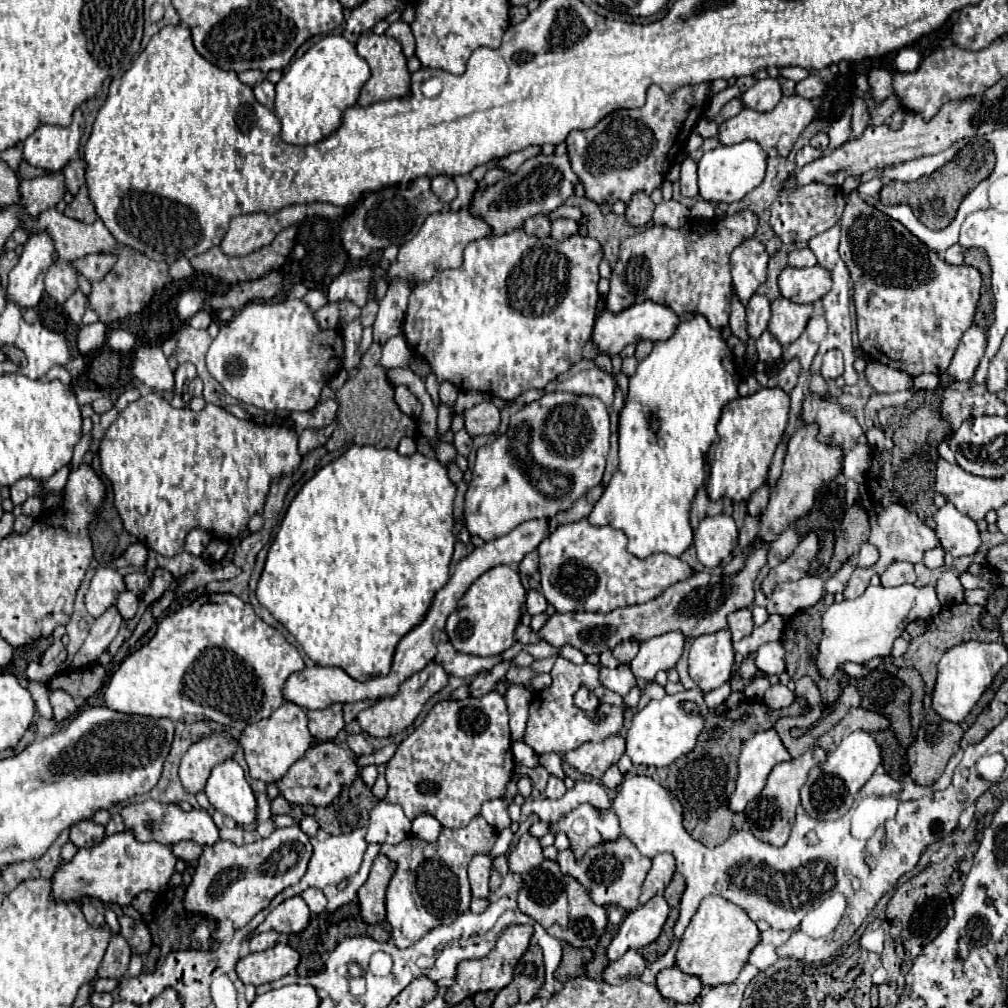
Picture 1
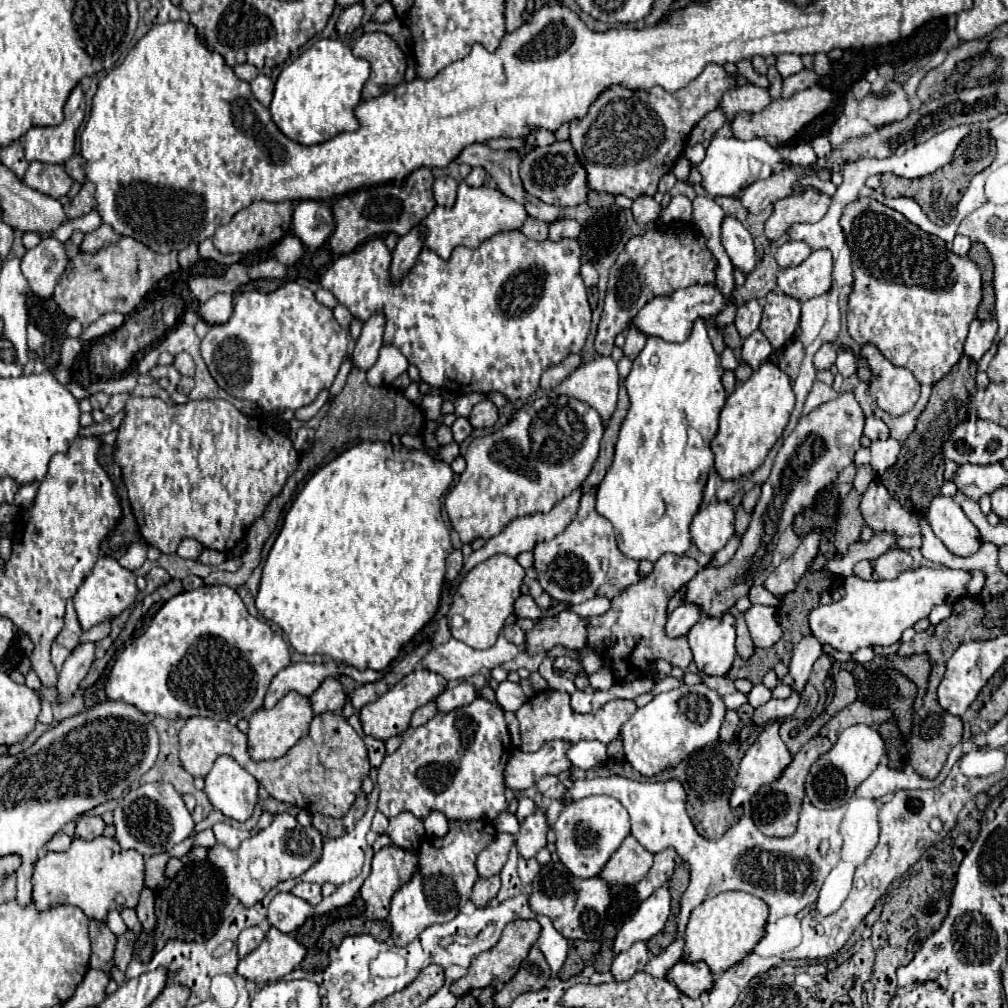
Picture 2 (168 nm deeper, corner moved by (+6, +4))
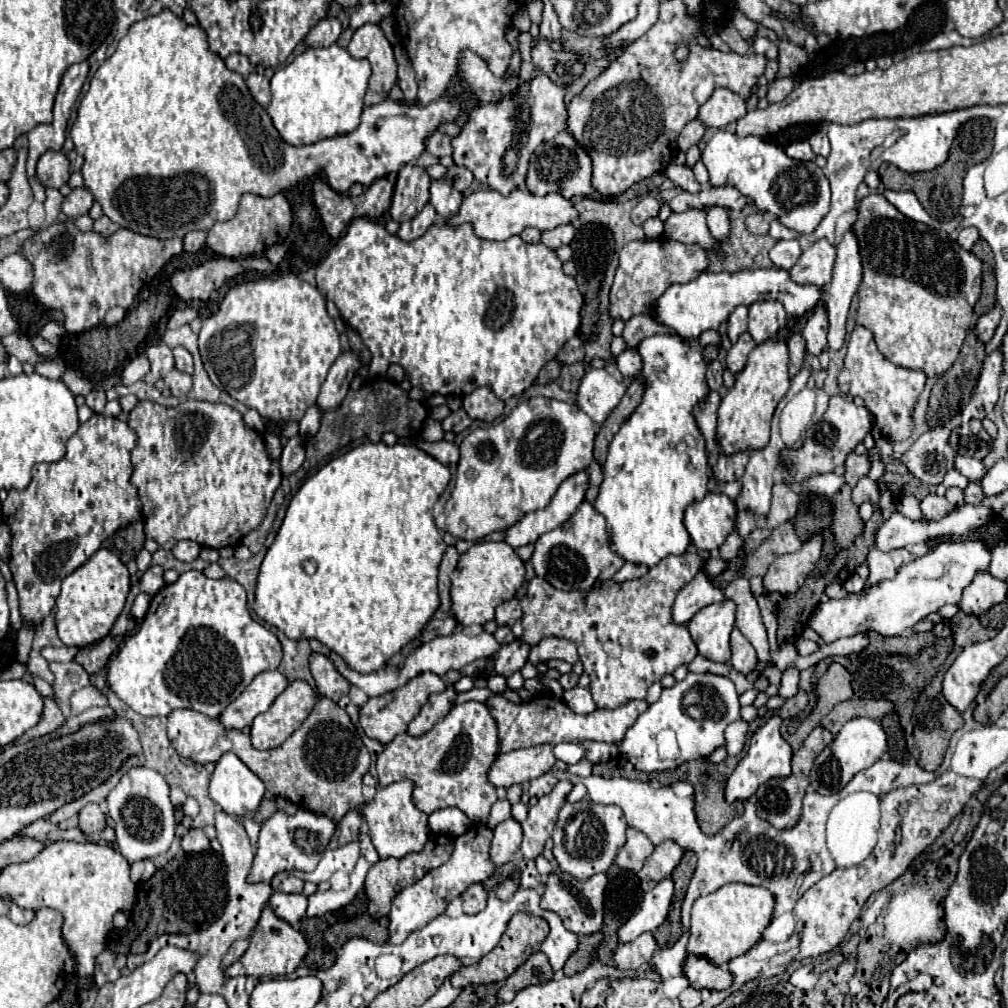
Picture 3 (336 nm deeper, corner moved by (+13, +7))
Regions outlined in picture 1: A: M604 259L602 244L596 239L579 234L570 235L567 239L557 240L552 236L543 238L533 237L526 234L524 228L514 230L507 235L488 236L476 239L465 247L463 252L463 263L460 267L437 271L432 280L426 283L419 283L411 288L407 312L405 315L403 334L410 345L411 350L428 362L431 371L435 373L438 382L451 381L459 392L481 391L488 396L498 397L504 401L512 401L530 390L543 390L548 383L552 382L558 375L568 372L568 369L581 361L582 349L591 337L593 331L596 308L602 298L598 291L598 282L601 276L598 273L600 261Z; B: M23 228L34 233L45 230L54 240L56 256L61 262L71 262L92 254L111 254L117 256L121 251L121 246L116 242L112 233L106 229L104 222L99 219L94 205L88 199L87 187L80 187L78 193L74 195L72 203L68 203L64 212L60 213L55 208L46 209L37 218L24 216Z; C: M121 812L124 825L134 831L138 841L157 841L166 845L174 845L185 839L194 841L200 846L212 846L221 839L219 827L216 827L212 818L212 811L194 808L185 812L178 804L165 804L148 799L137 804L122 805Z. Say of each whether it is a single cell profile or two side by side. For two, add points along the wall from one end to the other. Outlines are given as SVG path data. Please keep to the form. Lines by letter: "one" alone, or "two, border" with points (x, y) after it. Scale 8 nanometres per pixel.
A: one
B: two, border (62, 214), (89, 223), (98, 218)
C: one

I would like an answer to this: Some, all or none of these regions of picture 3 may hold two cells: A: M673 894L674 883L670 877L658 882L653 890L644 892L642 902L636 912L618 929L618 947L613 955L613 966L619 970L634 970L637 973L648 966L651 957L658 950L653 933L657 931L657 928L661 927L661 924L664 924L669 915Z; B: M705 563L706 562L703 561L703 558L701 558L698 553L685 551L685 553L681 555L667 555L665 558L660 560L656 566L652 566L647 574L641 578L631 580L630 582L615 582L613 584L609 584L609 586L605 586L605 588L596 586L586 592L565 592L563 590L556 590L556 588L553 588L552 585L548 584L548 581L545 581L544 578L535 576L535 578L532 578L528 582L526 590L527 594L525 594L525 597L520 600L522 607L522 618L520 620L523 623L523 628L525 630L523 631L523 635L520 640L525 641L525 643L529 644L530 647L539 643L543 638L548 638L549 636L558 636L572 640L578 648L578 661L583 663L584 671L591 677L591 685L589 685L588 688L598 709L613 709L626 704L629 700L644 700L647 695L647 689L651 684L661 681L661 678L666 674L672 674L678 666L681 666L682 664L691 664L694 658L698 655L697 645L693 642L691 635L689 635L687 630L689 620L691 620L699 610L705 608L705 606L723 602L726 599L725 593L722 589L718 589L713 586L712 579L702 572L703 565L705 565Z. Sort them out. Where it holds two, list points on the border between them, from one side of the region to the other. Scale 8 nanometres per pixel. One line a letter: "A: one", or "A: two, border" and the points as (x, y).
A: two, border (652, 933), (644, 931), (630, 941), (618, 945)
B: two, border (701, 571), (676, 594), (671, 606), (672, 619), (676, 623), (686, 625)

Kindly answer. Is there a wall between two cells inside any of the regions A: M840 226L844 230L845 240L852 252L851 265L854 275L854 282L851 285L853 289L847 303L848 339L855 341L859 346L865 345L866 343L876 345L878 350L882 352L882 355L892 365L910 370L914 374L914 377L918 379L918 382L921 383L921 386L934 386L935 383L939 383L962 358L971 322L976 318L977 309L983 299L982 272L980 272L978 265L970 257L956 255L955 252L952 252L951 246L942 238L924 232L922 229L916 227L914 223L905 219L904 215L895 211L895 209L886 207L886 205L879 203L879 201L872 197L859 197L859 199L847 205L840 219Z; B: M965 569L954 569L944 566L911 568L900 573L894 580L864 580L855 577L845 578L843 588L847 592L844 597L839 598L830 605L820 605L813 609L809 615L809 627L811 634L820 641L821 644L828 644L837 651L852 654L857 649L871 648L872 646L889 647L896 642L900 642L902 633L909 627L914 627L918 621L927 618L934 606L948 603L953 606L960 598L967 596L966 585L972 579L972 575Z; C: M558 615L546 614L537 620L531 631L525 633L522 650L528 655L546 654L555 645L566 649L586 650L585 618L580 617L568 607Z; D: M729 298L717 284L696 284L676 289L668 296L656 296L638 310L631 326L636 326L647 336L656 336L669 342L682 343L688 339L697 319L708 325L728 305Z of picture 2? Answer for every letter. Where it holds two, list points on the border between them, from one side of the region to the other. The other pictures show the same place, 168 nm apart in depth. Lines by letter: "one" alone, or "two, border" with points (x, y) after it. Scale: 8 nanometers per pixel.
A: one
B: one
C: one
D: one

